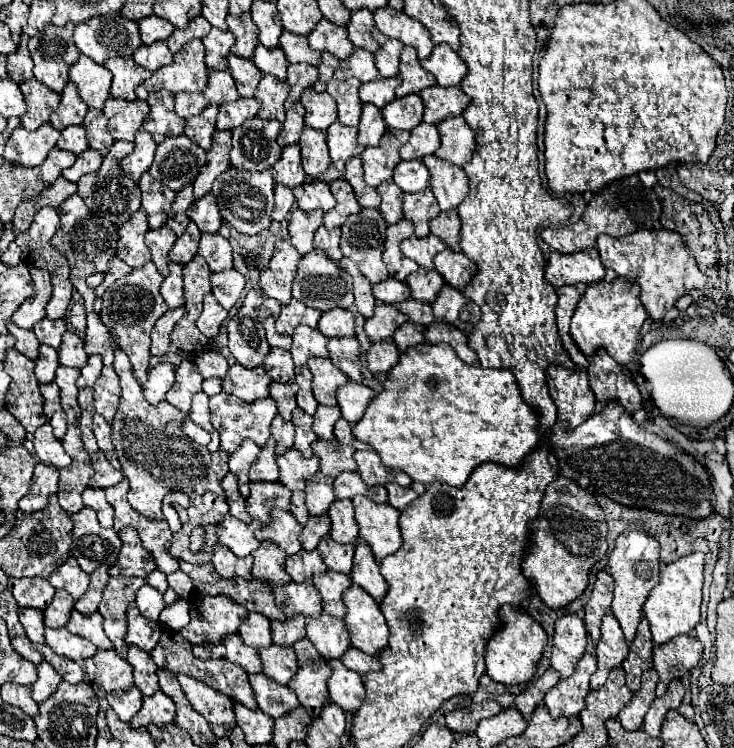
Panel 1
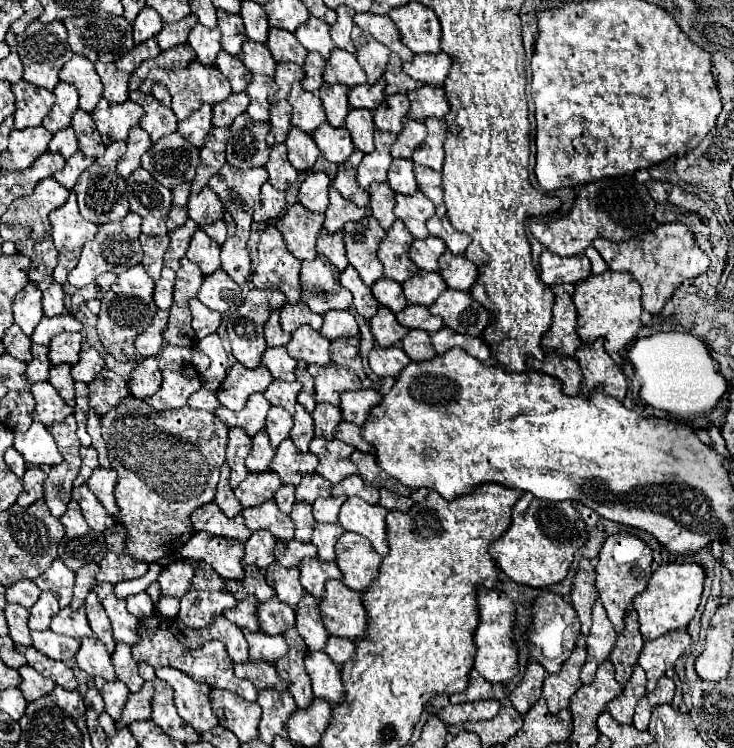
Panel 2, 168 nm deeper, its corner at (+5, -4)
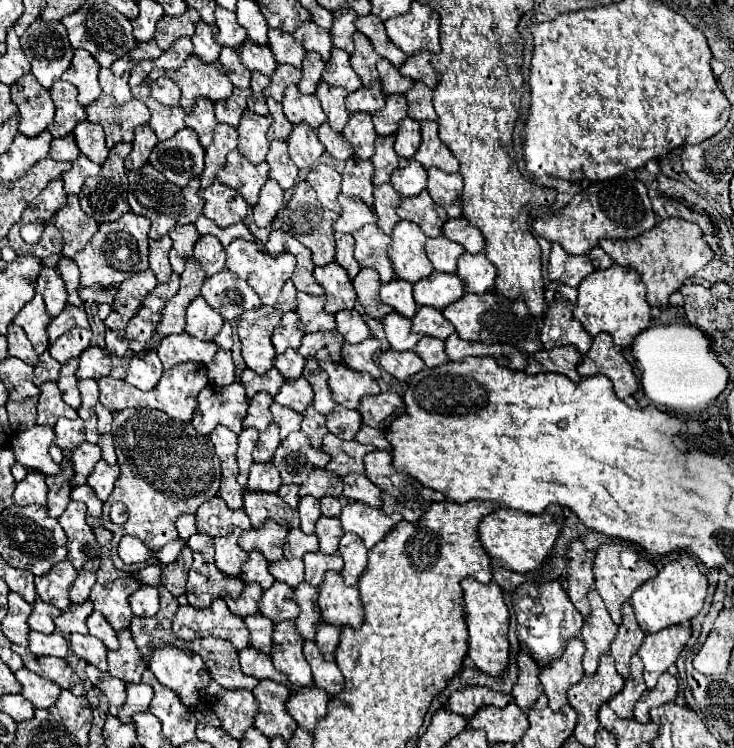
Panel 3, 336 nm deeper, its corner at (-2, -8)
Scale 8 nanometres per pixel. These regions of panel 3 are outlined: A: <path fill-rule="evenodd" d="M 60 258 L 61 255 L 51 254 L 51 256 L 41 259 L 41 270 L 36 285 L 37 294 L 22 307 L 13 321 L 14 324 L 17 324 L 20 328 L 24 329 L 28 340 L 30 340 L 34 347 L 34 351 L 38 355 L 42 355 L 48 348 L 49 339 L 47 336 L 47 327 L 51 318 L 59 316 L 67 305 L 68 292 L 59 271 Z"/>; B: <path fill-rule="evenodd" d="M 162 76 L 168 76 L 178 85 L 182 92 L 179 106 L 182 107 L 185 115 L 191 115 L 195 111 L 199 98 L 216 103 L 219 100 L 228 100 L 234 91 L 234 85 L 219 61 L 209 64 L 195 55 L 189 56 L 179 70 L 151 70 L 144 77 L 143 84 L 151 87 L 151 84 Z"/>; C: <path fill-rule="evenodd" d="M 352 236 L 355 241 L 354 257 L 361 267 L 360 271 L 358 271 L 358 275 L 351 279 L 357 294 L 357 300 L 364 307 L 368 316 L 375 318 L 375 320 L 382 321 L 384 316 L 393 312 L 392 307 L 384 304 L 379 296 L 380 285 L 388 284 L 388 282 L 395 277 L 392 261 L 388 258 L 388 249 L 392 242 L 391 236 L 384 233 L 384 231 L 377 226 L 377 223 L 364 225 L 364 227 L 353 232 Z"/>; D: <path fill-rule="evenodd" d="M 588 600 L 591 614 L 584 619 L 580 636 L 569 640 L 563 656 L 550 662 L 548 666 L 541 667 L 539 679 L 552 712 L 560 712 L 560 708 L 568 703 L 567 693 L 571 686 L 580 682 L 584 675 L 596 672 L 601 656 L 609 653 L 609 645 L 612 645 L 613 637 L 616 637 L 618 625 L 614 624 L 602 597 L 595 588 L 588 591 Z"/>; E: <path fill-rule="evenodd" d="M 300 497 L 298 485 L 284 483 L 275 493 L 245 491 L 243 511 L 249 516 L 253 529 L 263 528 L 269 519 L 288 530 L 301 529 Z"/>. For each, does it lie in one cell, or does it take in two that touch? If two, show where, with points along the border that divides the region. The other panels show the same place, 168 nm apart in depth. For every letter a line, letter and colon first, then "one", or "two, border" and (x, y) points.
A: two, border (37, 293), (41, 295), (44, 307), (51, 317)
B: one
C: two, border (361, 267), (371, 267), (377, 273), (381, 283)
D: two, border (580, 636), (584, 644), (581, 665), (585, 674)
E: two, border (274, 493), (289, 507), (297, 509)

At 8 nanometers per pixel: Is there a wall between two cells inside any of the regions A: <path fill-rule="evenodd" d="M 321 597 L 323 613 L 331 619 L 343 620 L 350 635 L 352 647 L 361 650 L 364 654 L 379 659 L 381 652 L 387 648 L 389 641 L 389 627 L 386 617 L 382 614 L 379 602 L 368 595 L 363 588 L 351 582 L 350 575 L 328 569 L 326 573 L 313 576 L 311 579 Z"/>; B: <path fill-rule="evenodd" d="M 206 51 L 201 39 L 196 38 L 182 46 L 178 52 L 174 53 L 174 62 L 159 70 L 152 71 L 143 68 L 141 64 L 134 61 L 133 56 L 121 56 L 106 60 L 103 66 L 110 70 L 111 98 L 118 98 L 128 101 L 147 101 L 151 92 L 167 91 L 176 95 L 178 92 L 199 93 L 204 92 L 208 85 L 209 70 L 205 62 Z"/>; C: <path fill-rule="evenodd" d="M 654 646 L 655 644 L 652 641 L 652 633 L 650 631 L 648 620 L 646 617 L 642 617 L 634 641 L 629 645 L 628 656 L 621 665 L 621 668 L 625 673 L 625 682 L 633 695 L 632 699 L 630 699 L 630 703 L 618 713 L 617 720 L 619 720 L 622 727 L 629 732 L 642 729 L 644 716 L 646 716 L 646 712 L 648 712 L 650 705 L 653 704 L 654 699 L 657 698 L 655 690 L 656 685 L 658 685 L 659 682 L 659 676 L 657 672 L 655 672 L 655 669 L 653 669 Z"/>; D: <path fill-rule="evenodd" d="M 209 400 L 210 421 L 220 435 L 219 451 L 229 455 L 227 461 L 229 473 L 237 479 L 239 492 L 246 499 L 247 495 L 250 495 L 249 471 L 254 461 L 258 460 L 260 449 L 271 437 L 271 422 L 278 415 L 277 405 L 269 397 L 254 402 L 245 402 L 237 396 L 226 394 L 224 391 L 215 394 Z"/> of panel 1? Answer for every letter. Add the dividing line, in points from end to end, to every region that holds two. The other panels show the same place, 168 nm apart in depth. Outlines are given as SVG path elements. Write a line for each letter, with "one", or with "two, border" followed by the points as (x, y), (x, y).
A: two, border (352, 583), (342, 596), (346, 609), (344, 619)
B: two, border (153, 71), (149, 78), (144, 80), (135, 89), (134, 92), (137, 98)
C: two, border (652, 669), (649, 669), (641, 677), (638, 687), (632, 692)
D: two, border (261, 448), (251, 439), (246, 439), (229, 455)

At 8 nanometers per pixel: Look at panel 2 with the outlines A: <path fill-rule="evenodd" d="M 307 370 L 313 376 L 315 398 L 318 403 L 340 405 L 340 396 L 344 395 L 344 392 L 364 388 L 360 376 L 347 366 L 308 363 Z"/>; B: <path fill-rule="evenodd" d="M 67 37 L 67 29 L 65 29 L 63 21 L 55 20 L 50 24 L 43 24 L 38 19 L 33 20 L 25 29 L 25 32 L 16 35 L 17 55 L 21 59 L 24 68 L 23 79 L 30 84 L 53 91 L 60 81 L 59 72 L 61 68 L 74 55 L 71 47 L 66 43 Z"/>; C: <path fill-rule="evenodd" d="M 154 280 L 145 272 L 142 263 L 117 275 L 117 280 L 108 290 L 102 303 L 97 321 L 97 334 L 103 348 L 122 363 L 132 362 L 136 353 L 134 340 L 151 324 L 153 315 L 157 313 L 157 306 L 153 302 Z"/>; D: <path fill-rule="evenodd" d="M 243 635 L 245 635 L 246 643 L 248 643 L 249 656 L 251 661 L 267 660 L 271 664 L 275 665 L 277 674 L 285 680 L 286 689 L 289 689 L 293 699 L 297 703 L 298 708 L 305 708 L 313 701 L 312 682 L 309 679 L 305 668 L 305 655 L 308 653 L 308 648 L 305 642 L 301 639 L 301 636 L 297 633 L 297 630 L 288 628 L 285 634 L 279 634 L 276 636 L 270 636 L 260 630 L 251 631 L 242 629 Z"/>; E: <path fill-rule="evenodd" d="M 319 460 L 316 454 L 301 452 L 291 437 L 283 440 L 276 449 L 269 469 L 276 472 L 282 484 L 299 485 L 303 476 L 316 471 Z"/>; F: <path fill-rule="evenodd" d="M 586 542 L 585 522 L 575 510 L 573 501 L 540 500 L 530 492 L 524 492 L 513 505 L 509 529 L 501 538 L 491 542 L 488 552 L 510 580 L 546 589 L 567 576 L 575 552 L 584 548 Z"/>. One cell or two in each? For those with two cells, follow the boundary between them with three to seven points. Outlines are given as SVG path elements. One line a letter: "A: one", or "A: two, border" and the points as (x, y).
A: one
B: one
C: one
D: two, border (283, 635), (287, 651), (273, 664)
E: one
F: one

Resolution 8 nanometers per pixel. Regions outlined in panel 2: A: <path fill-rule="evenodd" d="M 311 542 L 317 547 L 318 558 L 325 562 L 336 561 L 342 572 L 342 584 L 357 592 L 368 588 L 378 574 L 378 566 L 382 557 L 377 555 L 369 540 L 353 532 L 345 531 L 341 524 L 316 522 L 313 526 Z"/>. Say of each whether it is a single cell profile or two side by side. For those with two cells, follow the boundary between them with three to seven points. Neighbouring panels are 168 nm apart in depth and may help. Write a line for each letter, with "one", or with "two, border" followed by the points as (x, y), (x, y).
A: two, border (346, 531), (334, 543), (336, 560)

